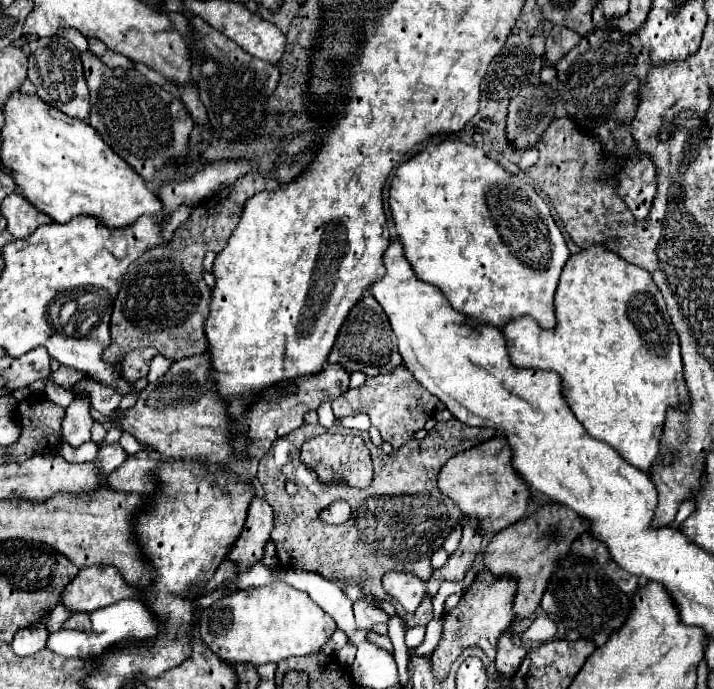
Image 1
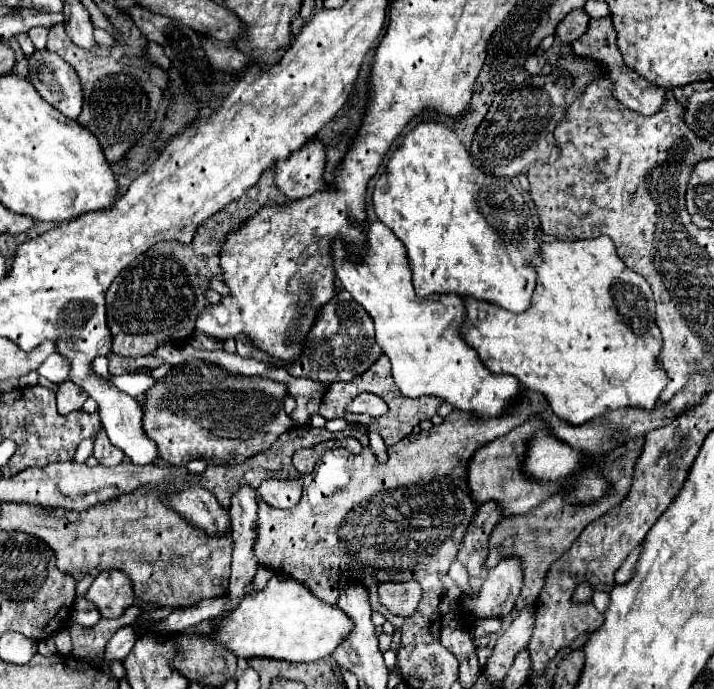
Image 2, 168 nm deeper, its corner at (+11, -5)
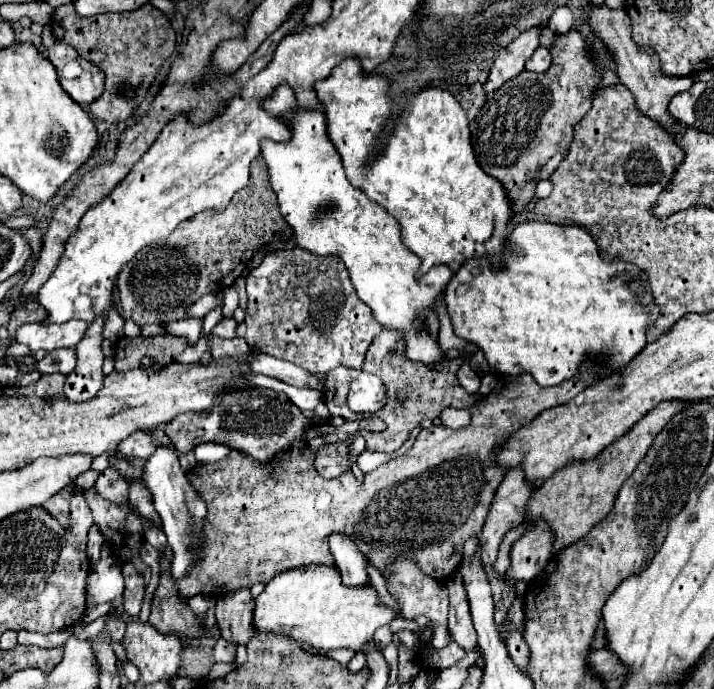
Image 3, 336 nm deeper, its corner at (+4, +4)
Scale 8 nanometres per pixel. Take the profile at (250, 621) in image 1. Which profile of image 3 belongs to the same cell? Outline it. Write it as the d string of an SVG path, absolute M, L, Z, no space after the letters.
M311 564L311 566L281 572L265 586L265 590L255 600L255 628L257 628L257 632L271 630L275 634L287 634L293 640L307 642L315 648L351 648L355 652L363 652L367 658L367 664L371 664L375 660L375 650L367 650L367 642L373 638L373 632L379 626L387 626L393 618L397 618L397 612L381 602L373 584L345 586L341 582L341 572L337 566Z

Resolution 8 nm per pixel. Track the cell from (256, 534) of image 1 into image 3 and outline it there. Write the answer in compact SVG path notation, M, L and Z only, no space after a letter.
M87 470L83 476L79 476L77 480L75 480L75 486L79 486L79 488L85 488L85 490L91 490L93 488L93 484L95 484L95 480L97 480L97 472L95 470Z

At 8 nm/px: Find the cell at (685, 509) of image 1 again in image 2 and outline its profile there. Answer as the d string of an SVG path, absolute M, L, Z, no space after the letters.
M639 545L632 550L627 559L622 563L620 568L614 574L614 580L616 583L625 583L627 582L633 573L634 566L639 559L639 556L642 552L642 546Z

